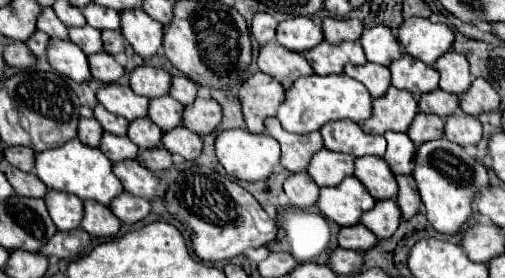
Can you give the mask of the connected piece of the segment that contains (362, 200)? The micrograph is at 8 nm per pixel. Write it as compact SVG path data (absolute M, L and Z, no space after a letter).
M348 176L338 186L320 188L316 206L338 226L354 226L358 224L362 212L370 210L374 202L376 200L366 192L366 188L362 188L362 182L354 176Z

